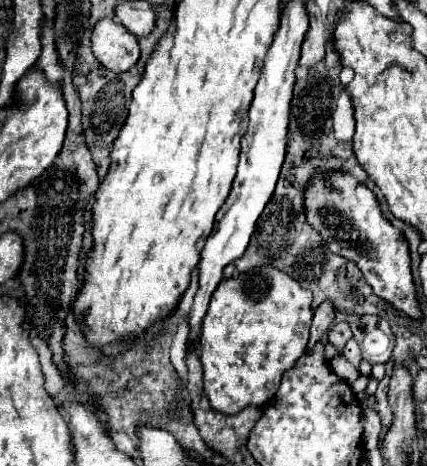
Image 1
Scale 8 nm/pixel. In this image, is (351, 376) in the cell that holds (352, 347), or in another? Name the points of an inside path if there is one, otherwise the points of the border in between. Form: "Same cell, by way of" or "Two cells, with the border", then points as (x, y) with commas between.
Two cells, with the border (341, 354), (352, 366), (359, 368)

